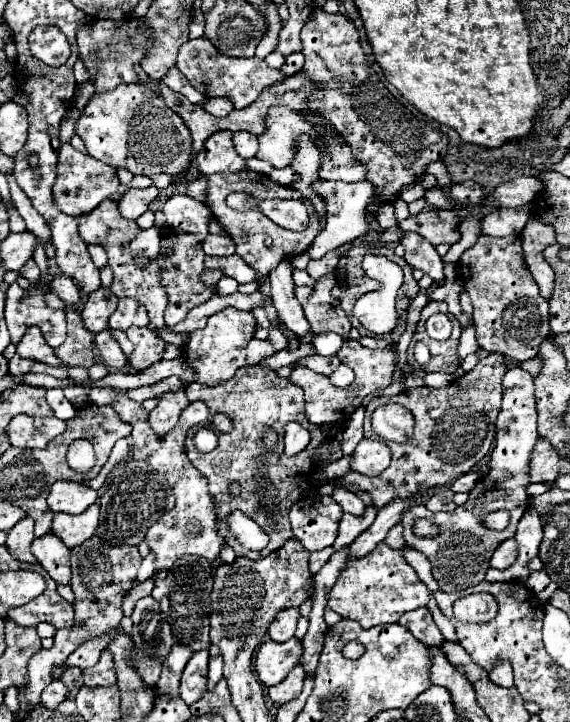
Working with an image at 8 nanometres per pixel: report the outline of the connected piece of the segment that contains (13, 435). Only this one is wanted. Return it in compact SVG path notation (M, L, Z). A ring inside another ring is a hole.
M18 416L10 422L8 438L12 446L18 448L46 448L50 440L60 436L66 430L66 422L58 418L34 418L34 416Z

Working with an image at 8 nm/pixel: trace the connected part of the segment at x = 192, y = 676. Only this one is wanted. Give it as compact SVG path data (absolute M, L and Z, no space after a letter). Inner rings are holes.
M208 650L194 652L184 668L180 682L180 698L186 704L194 704L206 692L206 674L208 674Z

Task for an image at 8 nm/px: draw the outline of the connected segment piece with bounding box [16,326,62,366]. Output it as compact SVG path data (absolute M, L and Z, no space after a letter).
M36 326L28 328L28 332L24 334L24 338L16 346L16 350L22 358L32 358L32 360L38 360L38 362L44 362L50 366L62 364L62 362L58 362L58 358L54 358L52 348L46 344L40 328L36 328Z

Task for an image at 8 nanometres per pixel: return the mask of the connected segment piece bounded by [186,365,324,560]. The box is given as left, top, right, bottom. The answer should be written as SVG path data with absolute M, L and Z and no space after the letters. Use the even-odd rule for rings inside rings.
M253 365L240 368L232 380L220 382L218 386L206 386L206 384L192 382L186 388L186 396L190 402L200 400L210 408L210 418L206 422L202 422L200 426L212 426L210 422L212 422L214 414L224 414L234 424L234 430L230 434L218 434L218 440L220 440L218 448L214 448L208 454L196 452L196 448L192 446L192 438L194 438L196 428L190 428L188 436L186 436L186 454L188 454L190 462L208 478L210 492L212 492L214 502L216 502L218 518L228 520L228 516L234 510L240 510L246 516L250 516L270 536L270 542L264 550L260 550L260 552L236 552L236 556L260 560L260 558L276 552L294 536L292 528L290 528L288 512L304 496L304 492L296 490L296 488L300 488L300 484L308 482L308 478L310 478L308 474L316 470L318 462L314 460L314 450L324 440L322 430L316 428L314 424L310 424L304 416L304 394L302 394L302 390L298 390L298 386L294 386L290 380L278 378L274 370ZM288 422L298 422L304 428L308 428L312 434L312 442L308 444L308 448L302 450L294 458L288 458L284 454L284 426ZM268 428L276 430L276 434L278 434L278 442L270 448L266 448L260 442ZM232 482L240 484L238 496L230 494ZM272 506L286 506L286 508L272 508ZM260 512L266 512L266 516L258 516Z

